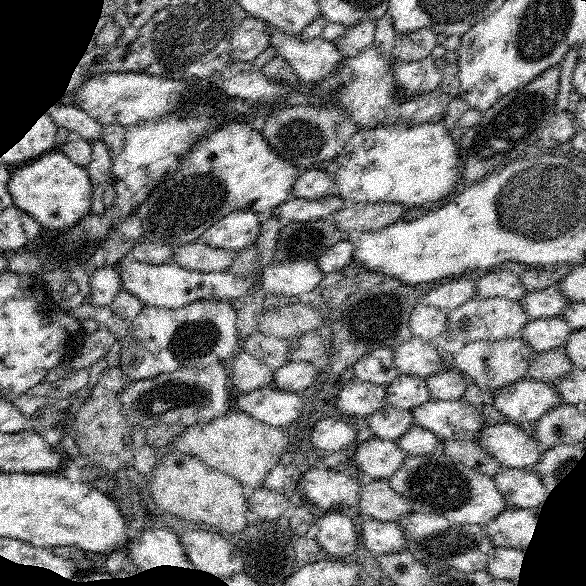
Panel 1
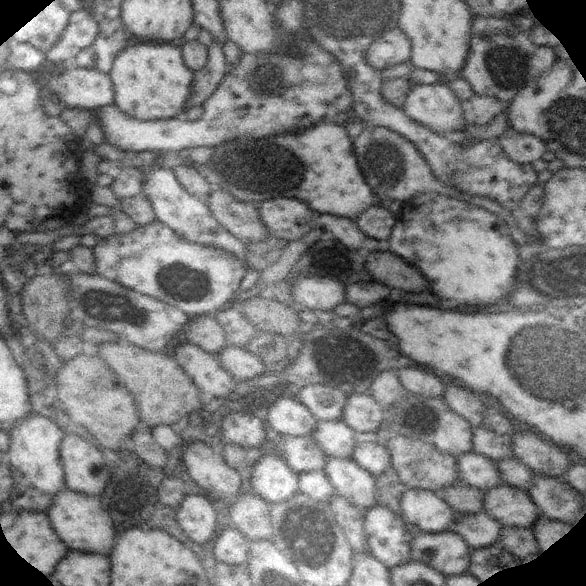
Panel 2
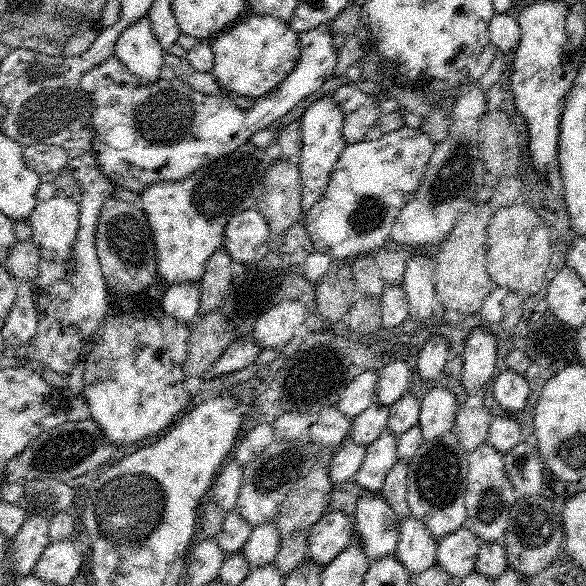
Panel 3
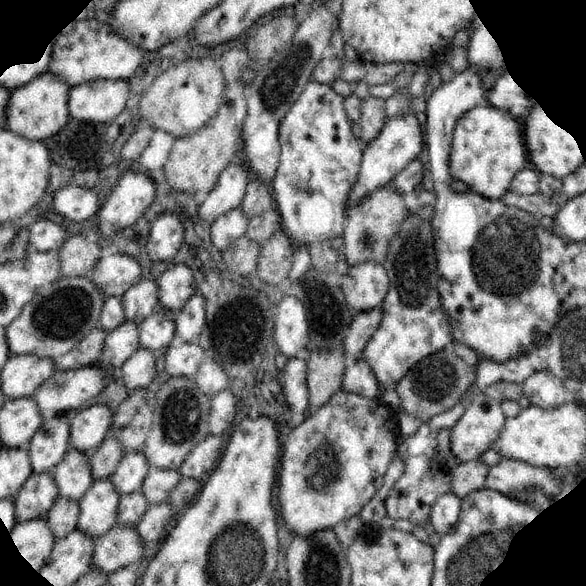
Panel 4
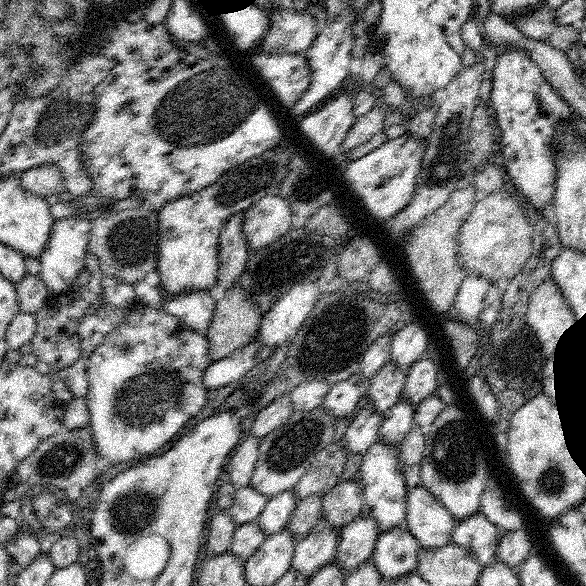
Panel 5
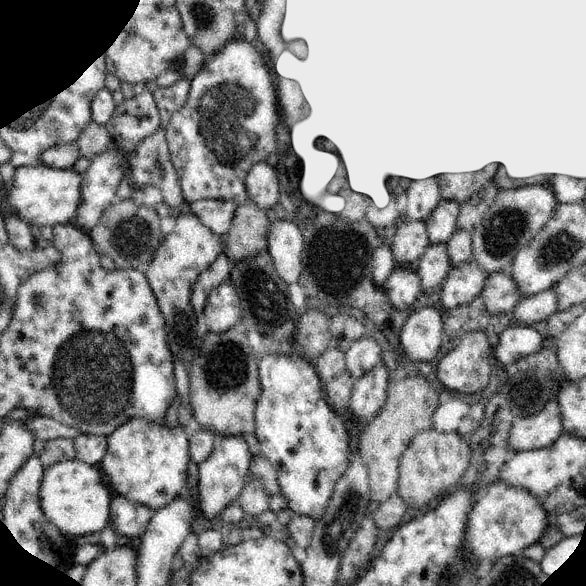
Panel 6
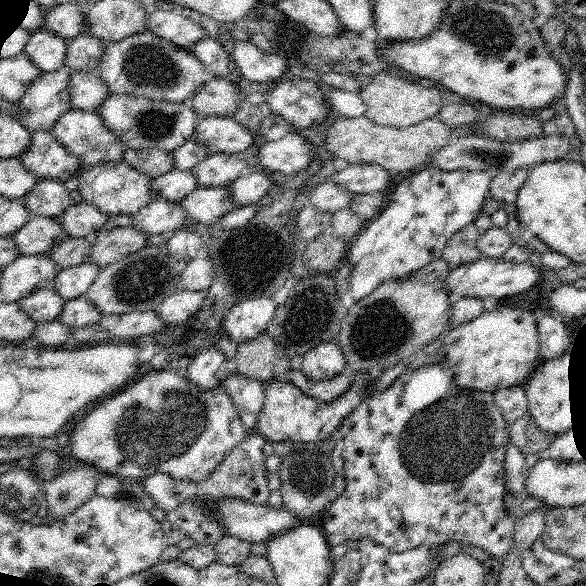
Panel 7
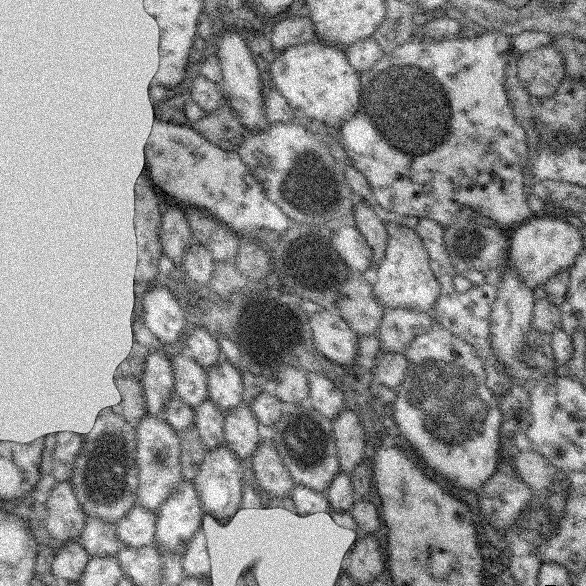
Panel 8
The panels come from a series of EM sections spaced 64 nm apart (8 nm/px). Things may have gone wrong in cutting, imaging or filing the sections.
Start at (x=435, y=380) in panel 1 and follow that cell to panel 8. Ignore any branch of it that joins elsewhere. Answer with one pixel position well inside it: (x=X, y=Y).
(x=241, y=426)

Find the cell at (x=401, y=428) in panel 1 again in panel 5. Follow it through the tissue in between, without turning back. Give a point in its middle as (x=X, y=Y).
(x=420, y=380)

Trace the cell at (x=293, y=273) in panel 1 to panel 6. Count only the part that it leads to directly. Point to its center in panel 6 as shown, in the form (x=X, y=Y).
(x=286, y=243)

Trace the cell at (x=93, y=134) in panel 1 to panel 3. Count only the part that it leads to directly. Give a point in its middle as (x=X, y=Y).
(x=163, y=25)

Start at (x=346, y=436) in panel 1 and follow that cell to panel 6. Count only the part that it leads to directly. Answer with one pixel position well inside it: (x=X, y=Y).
(x=421, y=332)

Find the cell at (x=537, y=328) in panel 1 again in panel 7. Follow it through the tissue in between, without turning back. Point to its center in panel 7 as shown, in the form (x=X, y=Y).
(x=74, y=282)

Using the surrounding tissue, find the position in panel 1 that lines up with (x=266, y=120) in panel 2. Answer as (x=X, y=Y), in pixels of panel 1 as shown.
(x=173, y=161)

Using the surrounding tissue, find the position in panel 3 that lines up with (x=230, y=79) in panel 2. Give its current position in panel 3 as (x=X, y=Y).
(x=191, y=98)

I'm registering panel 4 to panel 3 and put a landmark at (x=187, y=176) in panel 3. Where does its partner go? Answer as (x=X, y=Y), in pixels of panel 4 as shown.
(x=444, y=285)

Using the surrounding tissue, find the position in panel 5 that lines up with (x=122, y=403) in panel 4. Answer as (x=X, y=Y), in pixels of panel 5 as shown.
(x=342, y=471)

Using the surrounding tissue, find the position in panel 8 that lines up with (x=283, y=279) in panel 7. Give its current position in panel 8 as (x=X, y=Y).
(x=285, y=301)

